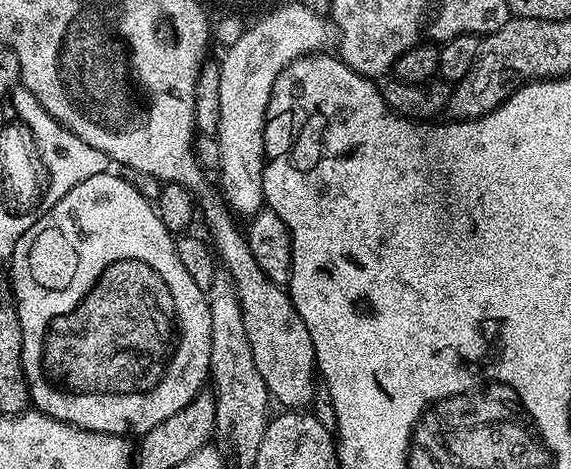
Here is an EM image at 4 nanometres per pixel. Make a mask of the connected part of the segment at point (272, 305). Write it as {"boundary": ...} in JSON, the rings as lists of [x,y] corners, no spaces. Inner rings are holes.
{"boundary":[[[222,196],[207,197],[201,201],[201,217],[207,220],[207,229],[211,232],[210,244],[221,262],[222,268],[229,270],[235,284],[235,290],[241,303],[241,311],[245,315],[245,331],[249,335],[249,347],[253,351],[253,363],[257,363],[257,371],[261,371],[261,379],[265,379],[265,387],[272,398],[275,397],[291,411],[299,411],[312,404],[315,386],[317,384],[317,366],[315,363],[315,348],[309,335],[309,327],[301,319],[301,315],[293,307],[290,293],[284,286],[273,283],[261,271],[257,259],[253,259],[253,251],[249,251],[246,232],[235,226],[237,217],[229,208]]]}

